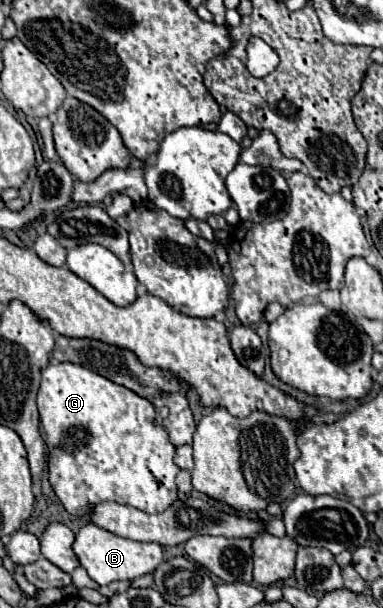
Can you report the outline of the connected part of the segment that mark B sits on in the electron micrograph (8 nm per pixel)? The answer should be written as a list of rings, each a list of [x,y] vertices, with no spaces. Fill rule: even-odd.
[[[85,523],[73,543],[73,551],[79,557],[81,567],[97,585],[109,585],[111,581],[133,581],[141,575],[153,573],[155,567],[163,561],[163,551],[159,543],[139,543],[133,539],[119,537],[95,523]]]

